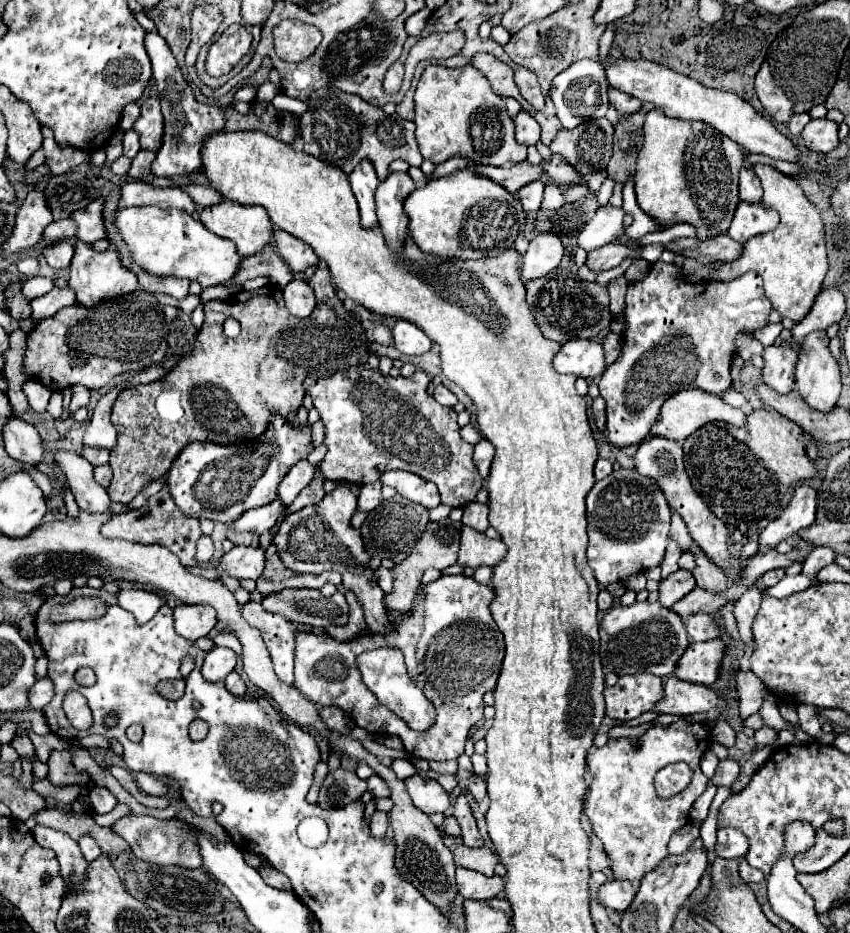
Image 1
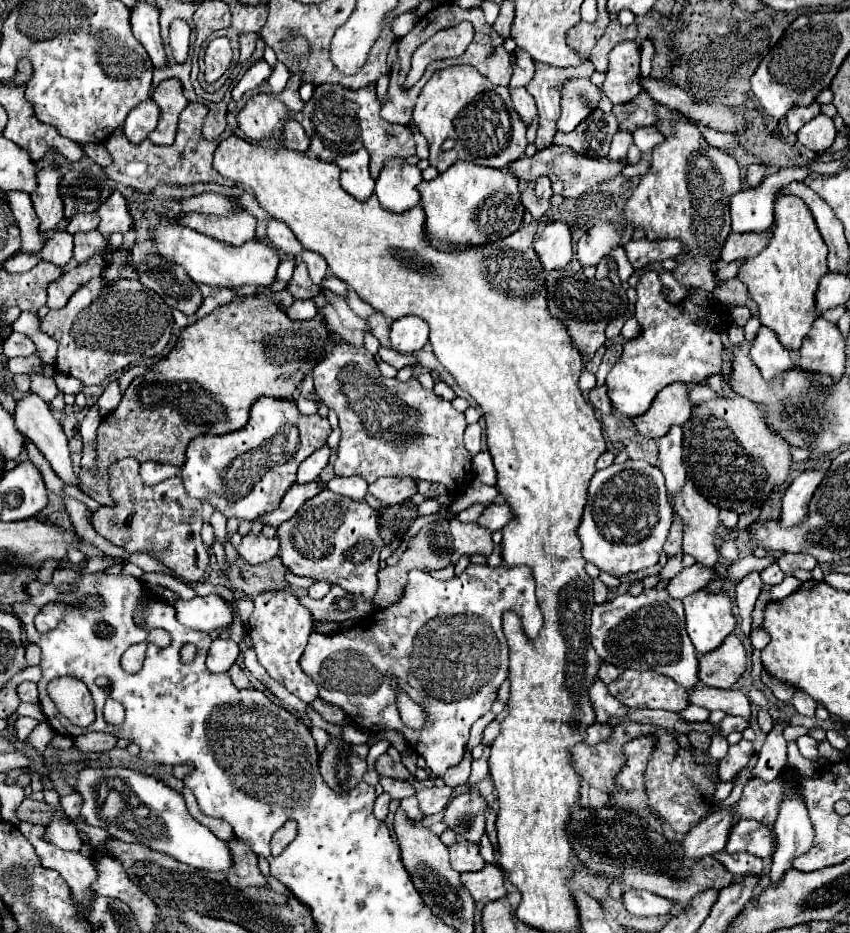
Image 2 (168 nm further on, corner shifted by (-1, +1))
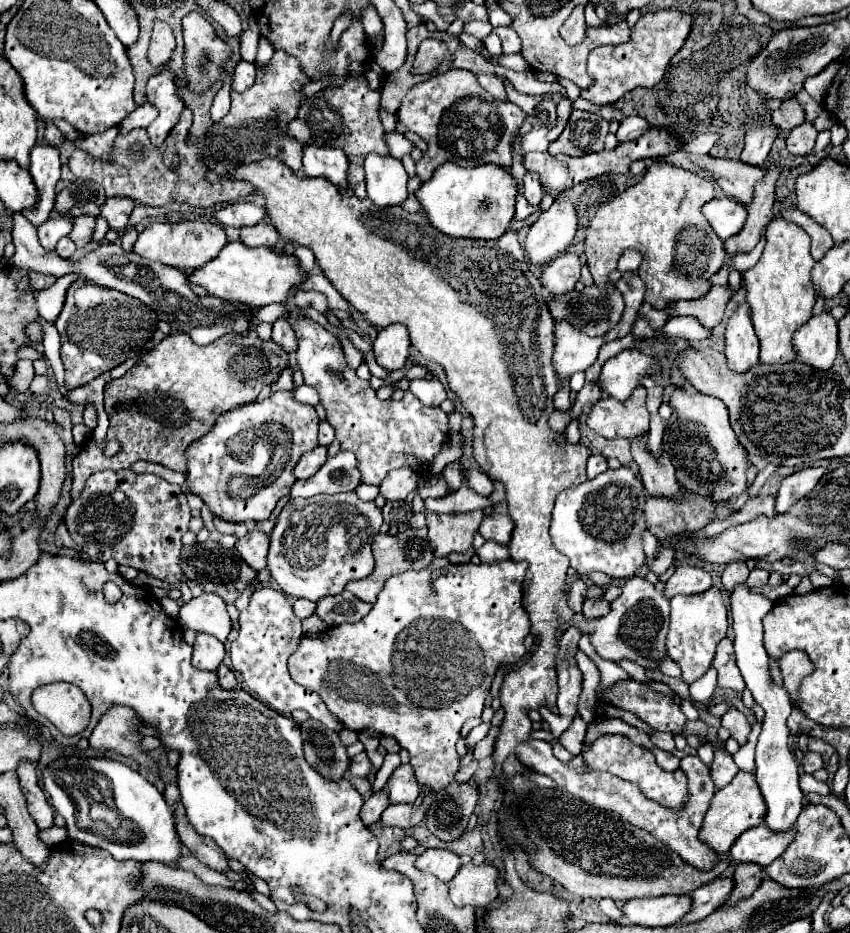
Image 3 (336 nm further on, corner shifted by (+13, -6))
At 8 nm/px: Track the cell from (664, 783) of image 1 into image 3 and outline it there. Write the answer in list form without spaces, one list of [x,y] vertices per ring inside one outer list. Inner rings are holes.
[[[528,741],[524,745],[520,745],[520,749],[516,749],[518,753],[518,759],[532,767],[536,773],[544,773],[548,777],[552,777],[556,781],[556,785],[590,803],[590,805],[596,805],[598,809],[608,809],[608,811],[614,811],[620,815],[622,821],[628,821],[640,829],[646,829],[650,835],[654,835],[658,841],[662,841],[666,847],[670,847],[672,851],[676,851],[688,865],[700,869],[700,871],[712,871],[716,869],[716,865],[720,861],[726,861],[730,859],[728,855],[720,855],[716,853],[714,849],[710,849],[708,845],[700,843],[698,841],[698,829],[702,825],[702,819],[710,807],[710,801],[712,801],[712,795],[716,793],[716,787],[710,779],[710,773],[708,773],[708,767],[700,761],[698,755],[688,755],[688,757],[682,757],[680,761],[680,771],[686,775],[688,779],[688,801],[680,807],[680,809],[668,809],[652,799],[648,799],[642,789],[636,785],[636,783],[630,783],[630,781],[624,781],[620,777],[614,777],[612,773],[606,773],[606,771],[594,771],[592,767],[588,767],[584,773],[578,773],[576,769],[570,769],[566,763],[562,763],[554,753],[552,753],[552,745],[546,743],[546,741]]]

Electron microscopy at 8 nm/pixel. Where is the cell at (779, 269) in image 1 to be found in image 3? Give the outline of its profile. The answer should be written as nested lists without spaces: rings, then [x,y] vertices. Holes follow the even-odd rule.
[[[772,219],[766,229],[766,247],[758,263],[742,273],[746,303],[750,305],[752,325],[760,339],[762,363],[788,363],[794,359],[792,335],[812,317],[816,295],[810,283],[814,259],[810,257],[810,237],[806,231],[786,219]]]

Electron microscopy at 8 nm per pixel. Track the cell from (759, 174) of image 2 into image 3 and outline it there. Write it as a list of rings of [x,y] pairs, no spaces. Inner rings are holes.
[[[754,125],[746,135],[740,161],[746,165],[752,165],[752,167],[762,167],[766,163],[766,157],[768,157],[768,151],[772,147],[774,137],[776,137],[774,129]]]

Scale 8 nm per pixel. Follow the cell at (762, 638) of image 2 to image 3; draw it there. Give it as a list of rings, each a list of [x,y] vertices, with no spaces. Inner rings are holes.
[[[740,585],[732,591],[730,595],[730,605],[732,605],[732,627],[734,627],[734,651],[736,651],[736,661],[738,669],[744,677],[746,687],[752,691],[754,701],[766,711],[764,723],[762,723],[762,733],[758,737],[756,745],[756,783],[762,791],[764,803],[766,803],[766,817],[764,825],[772,829],[774,833],[784,833],[794,827],[796,817],[800,815],[804,807],[804,795],[798,785],[798,763],[790,753],[788,747],[788,727],[786,719],[792,711],[792,701],[788,697],[788,691],[784,687],[778,687],[768,669],[768,655],[762,645],[762,617],[774,607],[774,603],[750,591],[750,587]]]

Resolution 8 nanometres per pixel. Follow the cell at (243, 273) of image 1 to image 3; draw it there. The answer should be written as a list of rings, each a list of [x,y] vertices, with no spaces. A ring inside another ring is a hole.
[[[298,291],[294,295],[294,303],[296,307],[314,307],[320,313],[328,311],[328,299],[324,293],[316,293],[316,291]]]

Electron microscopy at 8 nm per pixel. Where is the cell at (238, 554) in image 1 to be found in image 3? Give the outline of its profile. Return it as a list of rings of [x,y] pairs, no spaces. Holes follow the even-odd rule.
[[[254,529],[250,533],[246,533],[242,539],[236,541],[236,551],[240,553],[240,557],[256,571],[266,569],[266,553],[268,553],[268,537]]]

